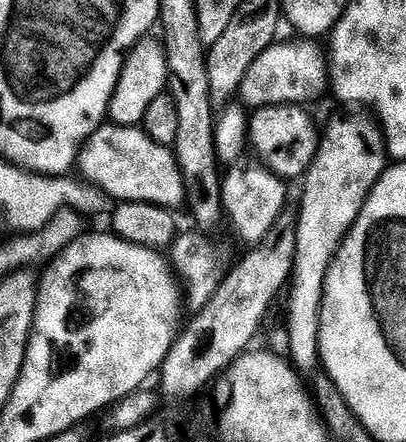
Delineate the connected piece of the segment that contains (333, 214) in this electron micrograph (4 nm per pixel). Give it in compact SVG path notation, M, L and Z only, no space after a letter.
M370 118L335 119L322 134L319 151L311 162L305 178L302 180L303 200L299 203L299 224L293 227L296 239L294 270L289 280L291 300L287 303L287 320L285 326L289 333L289 359L296 371L315 373L320 370L319 321L323 317L323 286L327 281L327 271L339 252L339 246L347 238L347 232L357 221L363 203L375 183L382 177L389 166L389 156L385 146L382 130Z

